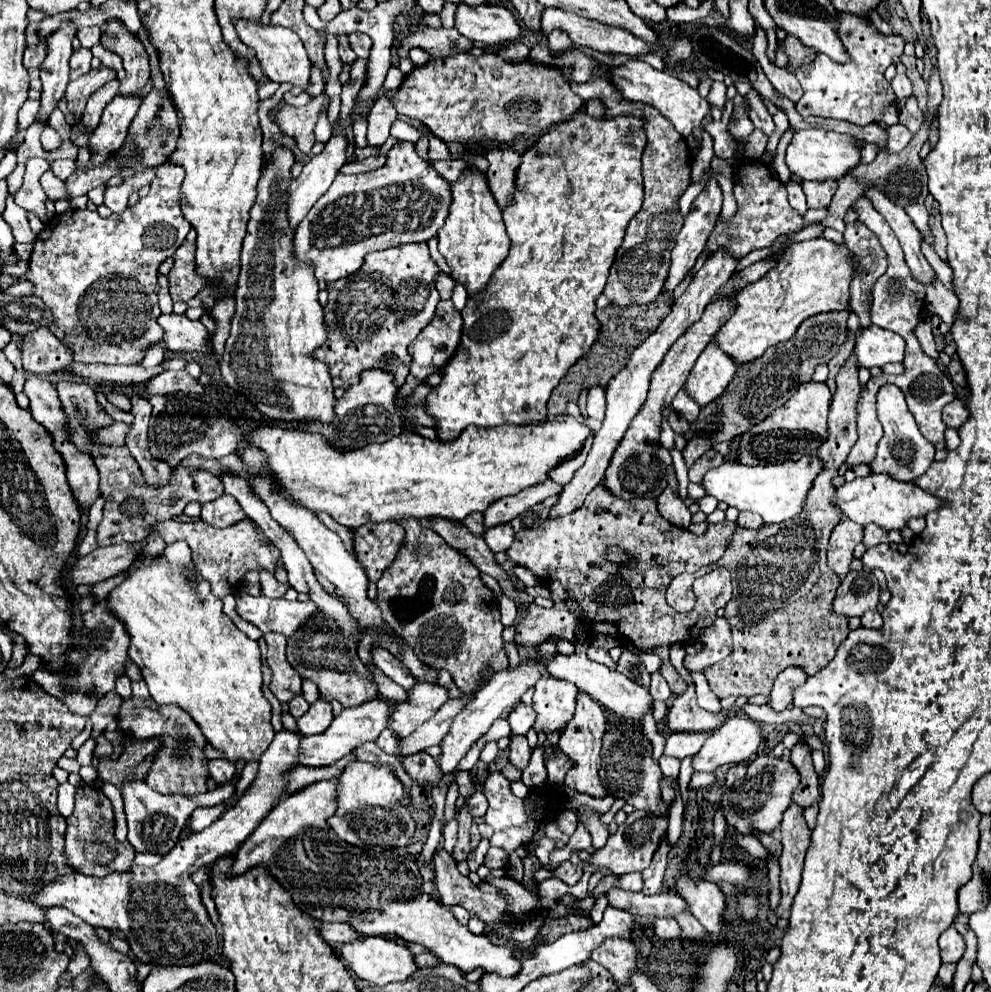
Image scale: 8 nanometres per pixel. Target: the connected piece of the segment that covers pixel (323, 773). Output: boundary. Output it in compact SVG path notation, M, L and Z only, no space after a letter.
M353 754L337 760L333 766L321 766L321 768L311 768L311 766L297 766L295 770L289 772L289 790L287 794L293 794L301 788L305 788L307 784L311 782L317 782L317 780L323 780L323 778L333 778L337 774L343 772L343 768L347 766L347 760L349 758L355 758Z

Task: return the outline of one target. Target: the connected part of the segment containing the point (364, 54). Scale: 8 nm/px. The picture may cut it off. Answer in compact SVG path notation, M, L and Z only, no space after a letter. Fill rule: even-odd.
M353 32L353 34L349 34L349 44L351 44L353 52L355 52L359 58L369 58L371 38L369 38L367 34L361 34L361 32Z

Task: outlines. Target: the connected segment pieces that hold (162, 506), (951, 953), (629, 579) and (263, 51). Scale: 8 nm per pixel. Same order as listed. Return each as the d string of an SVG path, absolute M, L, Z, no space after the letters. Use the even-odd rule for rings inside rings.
M95 448L93 460L101 476L101 496L105 498L103 520L99 524L97 542L99 546L109 546L117 542L137 542L151 534L153 524L181 516L189 502L209 502L223 494L221 480L209 472L197 472L187 468L173 468L171 482L163 488L151 488L145 484L139 464L129 454L127 448Z
M951 926L947 928L941 938L939 938L939 948L941 948L941 960L943 962L959 962L963 952L965 952L965 940L963 936Z
M601 482L597 484L585 498L585 504L581 508L577 508L575 512L571 512L569 516L561 516L557 520L547 520L543 522L539 528L531 528L531 530L521 530L515 534L513 546L507 550L507 556L511 562L515 562L517 566L525 566L529 568L533 574L537 574L537 578L541 578L543 584L549 584L551 592L553 592L553 602L555 606L551 610L543 610L543 612L533 612L531 618L521 618L515 626L515 642L521 646L537 646L541 640L545 640L545 636L549 634L557 634L565 640L573 640L573 632L583 626L585 622L611 622L617 624L617 630L621 636L629 638L639 650L643 652L653 652L661 656L661 668L659 674L667 680L667 684L671 686L673 694L683 694L687 684L685 680L679 676L679 672L673 668L671 660L669 660L669 648L677 642L693 642L699 636L705 634L705 630L709 630L715 622L715 614L695 614L687 612L681 614L677 610L673 610L671 606L667 606L665 600L665 590L667 590L671 580L683 572L695 573L701 566L713 564L717 562L723 552L729 548L733 534L737 530L737 522L717 522L717 524L709 524L707 532L701 536L695 536L693 532L685 530L685 528L677 528L671 522L667 522L659 510L657 510L657 500L655 498L633 498L633 500L621 500L619 496L611 494L609 488ZM609 546L619 546L623 548L631 560L627 566L617 566L613 564L605 552ZM567 598L575 598L581 608L583 608L583 620L575 620L575 616L569 612L565 600Z
M237 22L237 32L241 36L241 40L255 50L259 64L263 68L263 72L267 74L267 78L271 82L289 82L291 86L297 86L301 90L307 90L311 86L311 60L303 48L301 38L283 26L263 26L263 24L255 24L255 22Z

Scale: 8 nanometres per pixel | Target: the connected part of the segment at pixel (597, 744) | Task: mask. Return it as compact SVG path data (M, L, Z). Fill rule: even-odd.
M579 692L577 696L577 710L575 710L575 716L569 720L567 728L563 730L561 734L561 740L559 740L559 748L571 758L577 762L577 768L575 770L569 770L567 776L565 776L565 786L577 790L577 792L585 792L593 798L603 798L607 796L607 790L603 788L601 780L599 780L599 770L597 770L597 758L599 758L599 752L601 752L601 746L603 746L603 734L607 730L607 720L605 720L605 712L601 708L601 704L597 704L595 700L591 700L589 694L585 692Z

